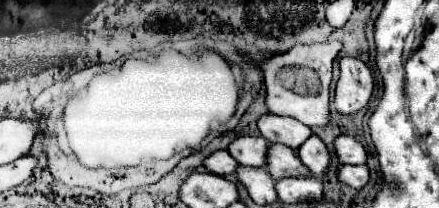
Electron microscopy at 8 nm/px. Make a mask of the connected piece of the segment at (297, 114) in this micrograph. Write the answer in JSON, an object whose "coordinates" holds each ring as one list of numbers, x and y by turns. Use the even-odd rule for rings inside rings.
{"coordinates":[[334,40,328,44,312,46,294,46,286,54,278,54,262,66,264,84,266,84,266,106,272,114,290,116,302,124,326,126,330,122,330,82,332,82,332,64,340,54,342,42]]}

